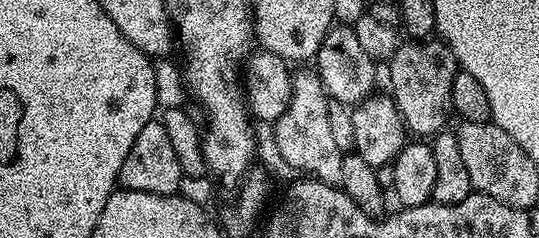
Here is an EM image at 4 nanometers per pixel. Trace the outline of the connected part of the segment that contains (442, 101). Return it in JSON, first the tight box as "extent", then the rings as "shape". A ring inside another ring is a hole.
{"extent":[387,39,458,139],"shape":[[[408,39],[394,51],[391,61],[387,62],[388,81],[392,84],[390,96],[395,101],[398,111],[404,120],[405,130],[420,139],[432,139],[445,128],[452,112],[452,88],[458,72],[456,56],[450,47],[439,39]]]}

